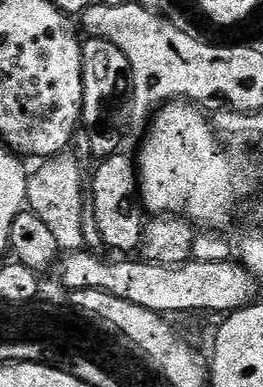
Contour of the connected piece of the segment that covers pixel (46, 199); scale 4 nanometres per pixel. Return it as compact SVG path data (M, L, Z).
M62 155L59 156L56 160L41 164L42 166L35 174L34 172L27 178L27 186L26 186L26 198L27 198L27 206L31 212L43 220L45 224L50 228L52 235L56 238L56 243L59 247L59 250L64 253L71 252L81 252L85 248L85 225L86 219L84 219L84 179L82 177L82 169L79 163L72 157L71 155Z

